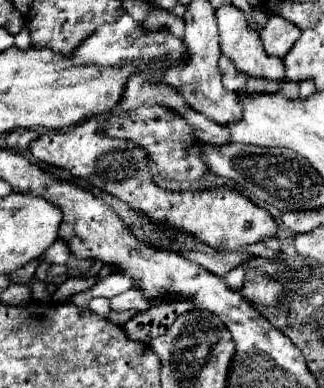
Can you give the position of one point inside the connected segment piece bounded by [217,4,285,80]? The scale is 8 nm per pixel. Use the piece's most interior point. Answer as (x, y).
(240, 44)

